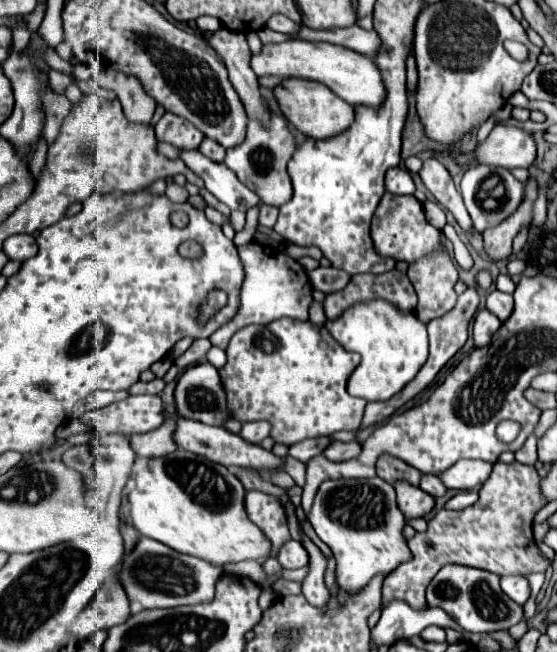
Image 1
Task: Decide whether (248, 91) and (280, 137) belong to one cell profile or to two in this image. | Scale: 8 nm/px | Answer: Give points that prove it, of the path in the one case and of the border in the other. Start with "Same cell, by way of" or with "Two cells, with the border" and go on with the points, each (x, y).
Two cells, with the border (248, 116), (253, 117), (253, 119), (260, 119), (263, 121), (266, 121), (269, 118), (269, 112), (264, 108), (261, 98)

